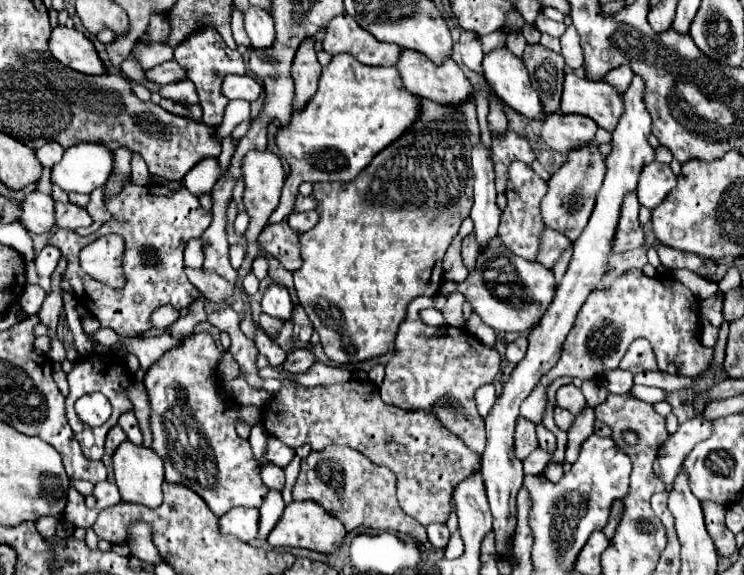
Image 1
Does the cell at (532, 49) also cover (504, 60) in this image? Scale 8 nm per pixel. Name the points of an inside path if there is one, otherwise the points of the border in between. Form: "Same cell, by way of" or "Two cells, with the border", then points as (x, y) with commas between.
Two cells, with the border (522, 59), (527, 67), (531, 84), (539, 93), (541, 102), (548, 113)

